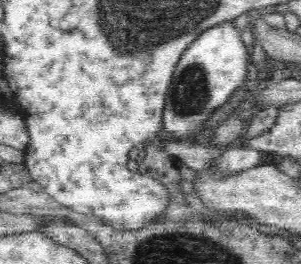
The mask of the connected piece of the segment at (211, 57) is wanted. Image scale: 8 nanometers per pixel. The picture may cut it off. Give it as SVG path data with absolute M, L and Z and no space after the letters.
M226 21L221 25L205 30L192 45L182 53L175 66L171 86L167 90L163 110L163 128L178 136L194 134L202 130L202 122L222 106L230 94L244 84L251 49L242 42L242 31L234 21Z

